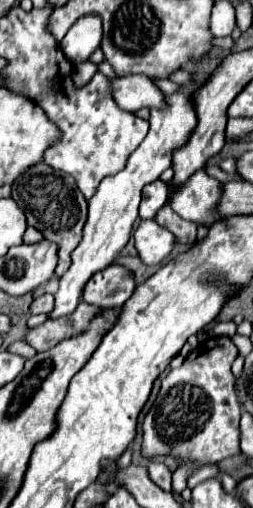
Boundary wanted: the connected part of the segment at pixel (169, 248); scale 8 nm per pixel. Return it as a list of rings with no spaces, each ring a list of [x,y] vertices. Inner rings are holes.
[[[141,220],[139,228],[135,230],[135,248],[139,258],[147,266],[157,266],[173,252],[173,234],[163,226],[157,226],[155,220]]]

